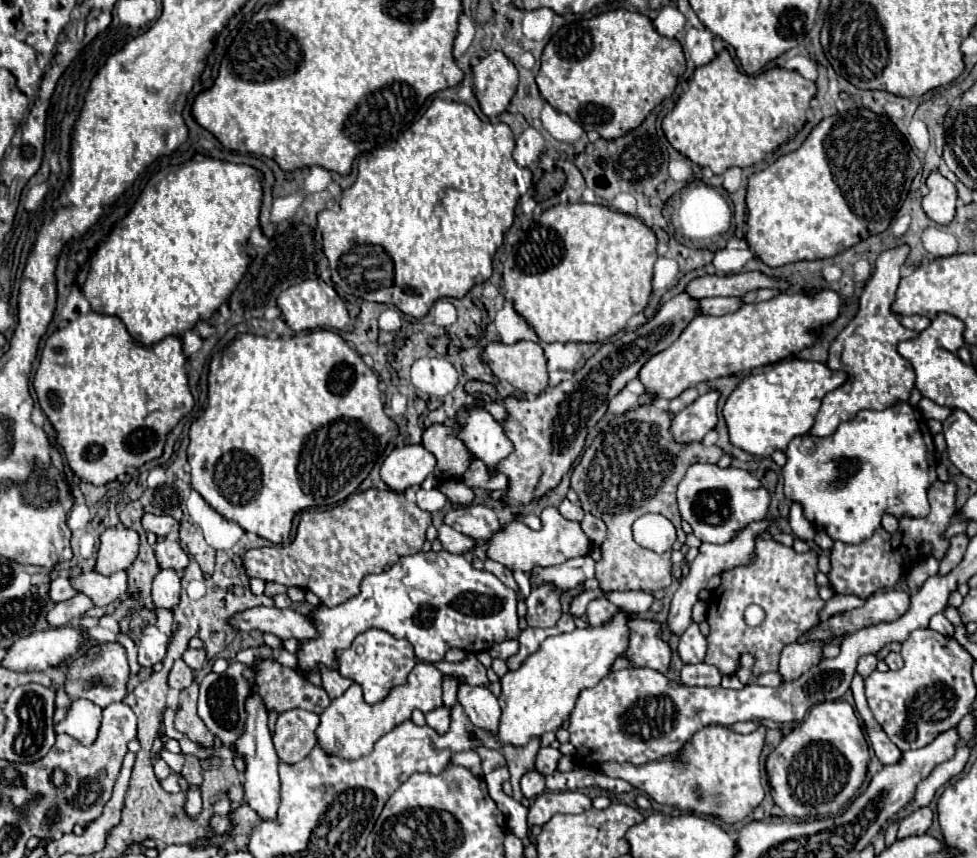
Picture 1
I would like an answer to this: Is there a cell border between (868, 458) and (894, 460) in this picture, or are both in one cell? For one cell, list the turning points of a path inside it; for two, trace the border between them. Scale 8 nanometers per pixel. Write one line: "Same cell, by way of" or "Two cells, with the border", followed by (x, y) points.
Same cell, by way of (881, 458)

